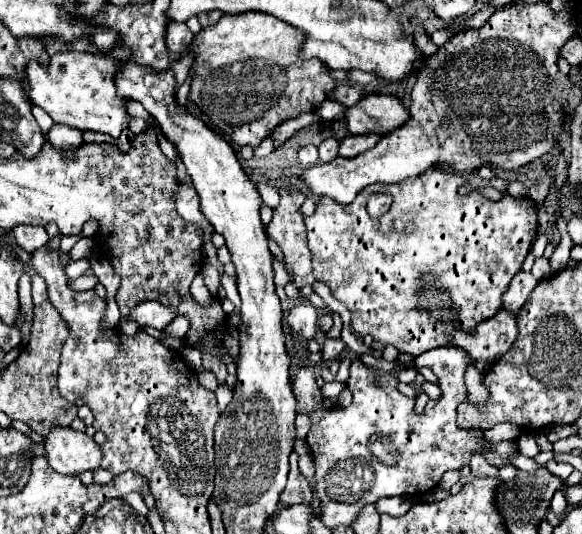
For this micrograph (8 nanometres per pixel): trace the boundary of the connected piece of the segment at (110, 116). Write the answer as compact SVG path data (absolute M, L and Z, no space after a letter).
M57 52L51 56L47 68L39 60L31 60L25 68L25 92L33 106L41 106L53 122L67 124L77 130L103 132L119 138L121 130L129 124L129 114L125 112L123 98L115 94L113 76L117 72L117 62L105 54L87 52Z

